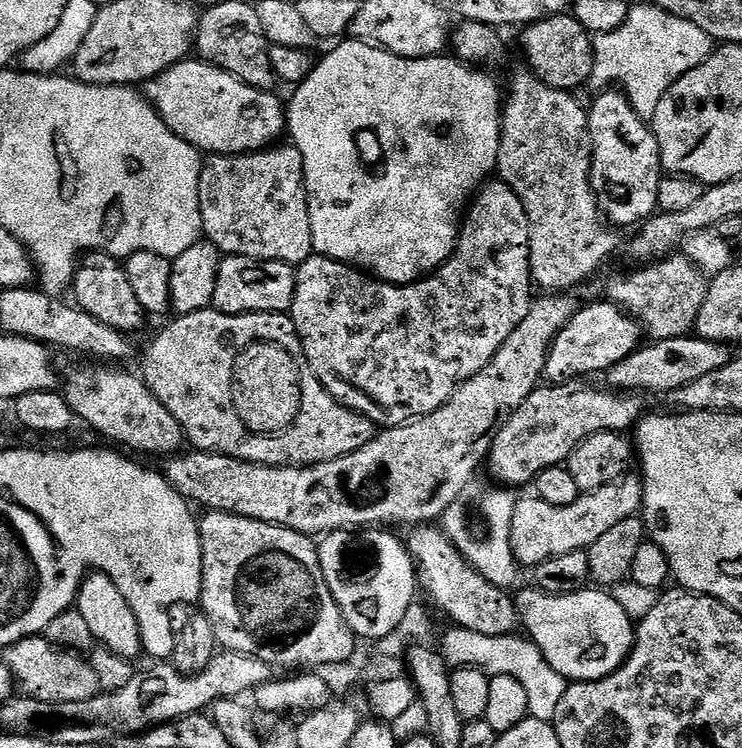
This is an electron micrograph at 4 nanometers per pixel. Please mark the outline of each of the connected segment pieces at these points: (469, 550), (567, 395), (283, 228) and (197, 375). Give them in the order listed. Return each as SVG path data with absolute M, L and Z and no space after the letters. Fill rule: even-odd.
M494 484L491 485L484 487L480 494L480 500L483 506L486 507L484 516L489 526L484 538L472 536L468 516L464 511L458 510L459 508L451 508L443 513L440 519L440 528L441 531L447 534L456 549L467 558L467 561L482 574L488 583L495 586L495 588L512 590L512 587L520 580L522 568L516 560L516 555L510 542L510 534L512 533L510 524L513 522L513 508L518 498L511 489L502 486L498 487Z
M592 382L541 386L501 423L488 455L490 470L497 483L508 488L531 485L541 474L567 465L576 447L595 432L627 433L635 429L646 412L639 395L621 394L616 390L607 392L588 383Z
M271 146L263 151L243 152L240 156L207 157L200 179L203 235L214 246L218 246L224 256L273 260L299 266L314 254L308 188L304 184L304 159L296 147L280 147Z
M203 308L185 316L177 315L156 337L144 356L142 377L152 394L178 420L187 443L201 452L217 452L226 457L264 464L272 467L307 466L332 461L339 456L350 454L368 443L374 435L374 426L365 416L342 407L332 399L330 393L321 391L320 408L304 406L297 414L296 421L287 431L277 436L263 436L250 431L239 417L235 406L234 381L241 353L257 341L277 344L285 348L297 361L304 360L302 342L296 333L291 315L286 312L248 312L244 316L222 314L217 308Z

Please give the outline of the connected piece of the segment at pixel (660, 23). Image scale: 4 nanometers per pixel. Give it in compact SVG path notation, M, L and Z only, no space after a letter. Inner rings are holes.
M640 2L637 8L636 5L629 7L626 22L622 22L618 30L595 37L592 49L594 70L591 83L597 84L600 90L618 86L619 91L628 97L632 109L643 120L651 121L658 110L658 102L662 102L672 83L706 62L714 51L714 42L706 30L698 30L694 22L674 18L674 14L666 14L666 10Z

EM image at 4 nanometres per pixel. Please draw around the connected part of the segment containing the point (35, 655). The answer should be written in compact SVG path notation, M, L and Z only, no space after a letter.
M43 635L31 636L3 649L2 662L12 672L15 687L25 697L38 702L61 704L62 702L86 702L101 695L98 678L91 663L83 655L52 643Z

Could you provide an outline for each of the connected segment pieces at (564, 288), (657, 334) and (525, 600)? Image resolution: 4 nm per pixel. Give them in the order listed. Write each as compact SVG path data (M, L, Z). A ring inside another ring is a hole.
M530 70L516 72L506 84L506 103L502 108L500 117L500 145L498 146L498 158L496 159L496 172L499 179L518 194L522 206L526 206L526 218L530 222L530 266L532 267L532 279L537 289L543 290L548 294L564 294L569 290L576 290L583 280L588 280L616 251L620 248L620 240L617 229L604 219L604 213L601 212L596 195L592 193L592 143L590 142L590 126L588 125L588 108L580 105L575 100L571 91L562 88L552 88L546 82L542 82Z
M673 254L637 268L640 268L637 272L609 282L607 299L640 321L653 341L689 335L696 327L698 310L702 310L708 289L708 280L699 266L687 255Z
M543 590L524 592L518 596L518 604L522 609L522 628L527 639L542 650L546 662L558 670L569 682L587 682L589 680L605 680L610 674L617 672L632 655L632 647L636 645L637 625L628 617L626 610L618 606L615 595L608 590L588 592L577 590L563 594L549 594Z

